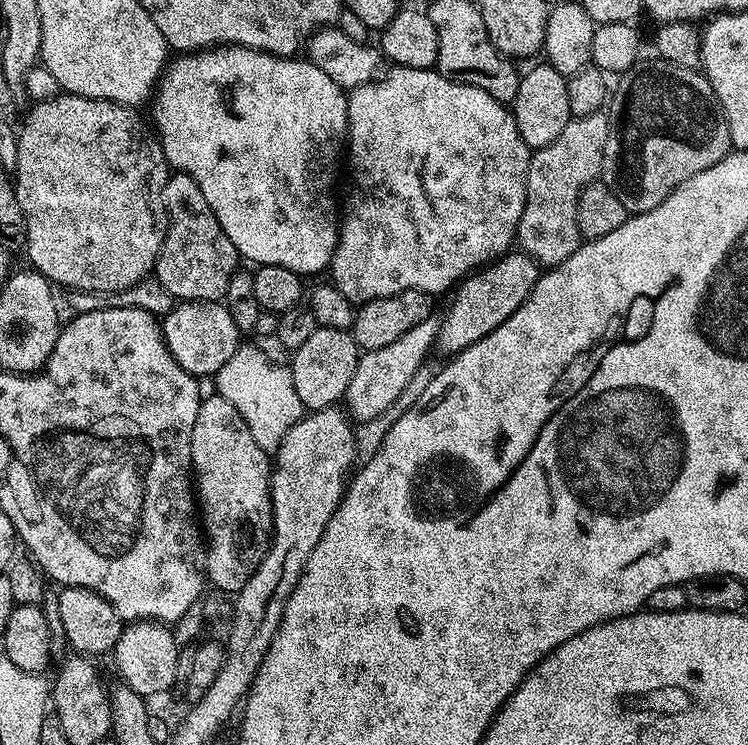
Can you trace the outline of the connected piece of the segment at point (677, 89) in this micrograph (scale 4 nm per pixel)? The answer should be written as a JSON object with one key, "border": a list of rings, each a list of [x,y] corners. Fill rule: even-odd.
{"border":[[[659,58],[645,59],[630,70],[626,70],[615,81],[610,96],[608,125],[610,134],[606,138],[606,150],[602,158],[600,176],[602,182],[626,206],[629,214],[654,210],[674,189],[682,186],[686,178],[710,170],[714,162],[728,155],[732,139],[724,111],[720,109],[720,99],[714,94],[710,82],[703,71],[668,64]]]}

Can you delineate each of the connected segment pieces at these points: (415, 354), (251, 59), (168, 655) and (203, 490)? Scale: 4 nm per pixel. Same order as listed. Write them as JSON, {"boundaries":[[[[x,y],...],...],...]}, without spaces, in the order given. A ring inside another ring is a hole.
{"boundaries":[[[[433,314],[426,317],[418,326],[406,330],[402,338],[389,342],[386,346],[378,346],[360,352],[360,360],[354,370],[354,378],[350,378],[350,386],[346,390],[343,403],[353,421],[376,420],[391,404],[400,400],[400,395],[412,384],[412,379],[420,372],[428,351],[433,351],[436,335],[440,329],[441,317]]],[[[221,44],[215,48],[205,48],[195,54],[180,54],[165,67],[160,83],[150,101],[152,108],[151,123],[160,137],[160,145],[164,157],[168,160],[169,169],[190,174],[194,182],[198,182],[198,190],[206,198],[210,210],[214,210],[214,218],[218,218],[218,226],[226,230],[226,238],[234,242],[245,261],[253,260],[253,265],[269,264],[270,266],[286,266],[286,270],[294,270],[302,278],[316,276],[332,263],[332,255],[340,240],[340,220],[338,219],[338,196],[336,200],[336,160],[335,156],[345,151],[348,134],[348,97],[345,89],[334,82],[318,66],[307,58],[275,56],[262,50],[254,50],[237,44]]],[[[150,620],[129,623],[118,638],[114,649],[116,668],[120,671],[123,687],[134,690],[134,694],[151,698],[177,687],[176,663],[180,648],[171,627]]],[[[219,394],[200,401],[198,418],[194,418],[194,434],[190,434],[192,451],[192,471],[194,488],[198,493],[198,508],[202,513],[202,532],[206,537],[208,570],[206,580],[209,585],[235,594],[250,582],[254,570],[268,553],[272,535],[272,481],[270,479],[269,453],[254,442],[254,434],[246,426],[242,414],[226,402]]]]}

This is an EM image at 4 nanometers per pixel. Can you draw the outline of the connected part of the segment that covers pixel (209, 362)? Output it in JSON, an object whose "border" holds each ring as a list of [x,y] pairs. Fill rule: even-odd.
{"border":[[[185,300],[177,303],[162,318],[162,335],[174,362],[190,375],[215,377],[230,357],[240,349],[242,333],[230,318],[228,305],[214,300]]]}

